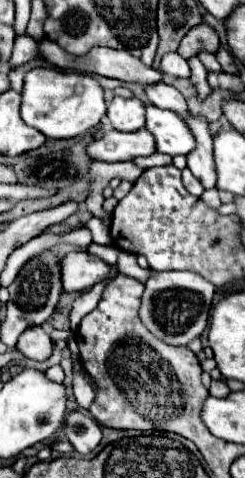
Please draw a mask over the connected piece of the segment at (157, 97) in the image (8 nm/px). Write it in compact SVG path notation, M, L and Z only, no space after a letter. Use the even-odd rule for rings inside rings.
M160 82L158 86L148 86L146 88L146 94L148 94L148 98L150 98L150 102L154 106L164 108L164 110L172 110L172 112L176 112L182 118L188 116L186 98L174 86Z

